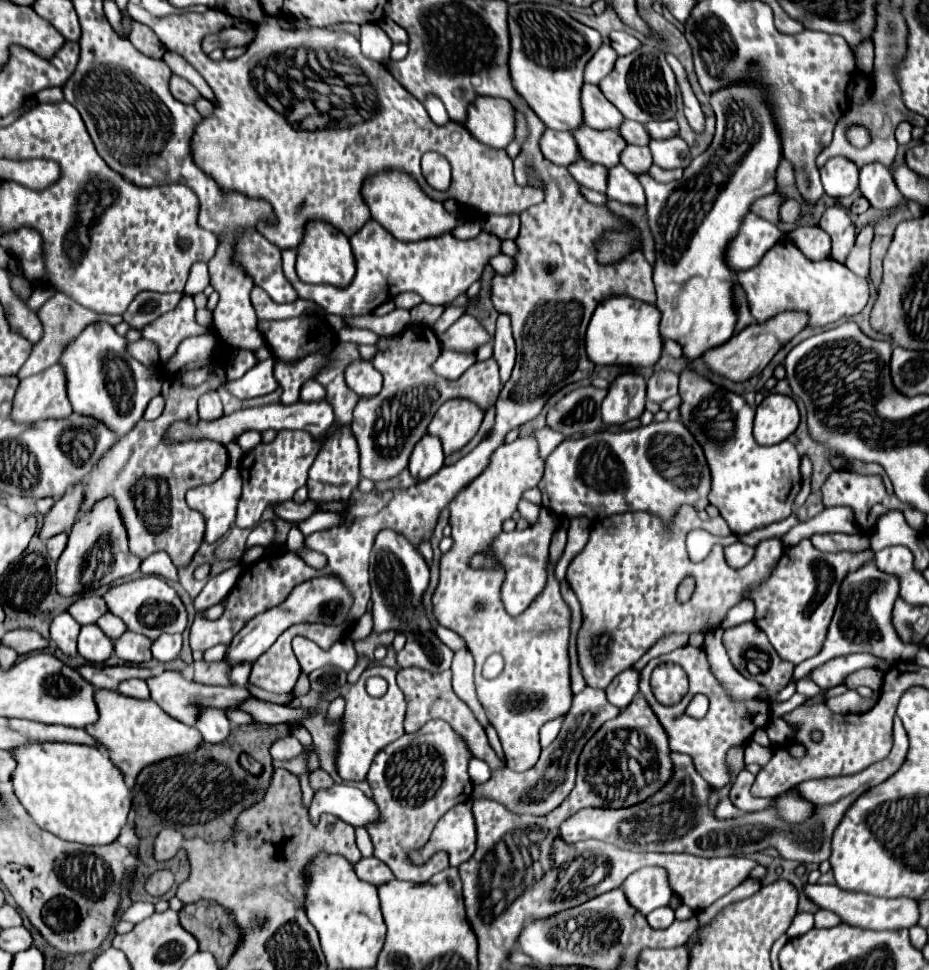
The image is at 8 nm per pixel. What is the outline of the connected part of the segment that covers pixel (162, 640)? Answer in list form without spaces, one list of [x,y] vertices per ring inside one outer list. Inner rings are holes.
[[[167,634],[167,636],[159,636],[159,640],[153,642],[151,652],[153,652],[153,658],[155,660],[171,662],[171,660],[179,658],[181,646],[183,646],[181,634]]]

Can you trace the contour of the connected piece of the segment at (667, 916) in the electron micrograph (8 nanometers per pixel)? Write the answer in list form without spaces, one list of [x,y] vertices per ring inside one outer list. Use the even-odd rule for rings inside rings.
[[[669,906],[657,908],[655,912],[649,912],[649,914],[647,914],[647,922],[649,922],[653,928],[667,928],[673,920],[675,920],[675,912],[673,912]]]

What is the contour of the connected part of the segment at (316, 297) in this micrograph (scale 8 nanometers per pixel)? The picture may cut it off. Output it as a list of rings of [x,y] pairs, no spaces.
[[[369,220],[357,234],[349,238],[355,260],[357,274],[349,288],[341,290],[329,284],[305,284],[297,278],[295,263],[296,249],[283,250],[283,272],[285,278],[293,284],[299,298],[313,300],[323,306],[327,314],[337,316],[363,316],[371,314],[379,304],[393,300],[401,292],[417,292],[427,304],[451,304],[459,294],[467,292],[467,288],[481,278],[489,260],[501,254],[501,238],[491,232],[481,232],[471,240],[459,240],[451,234],[439,236],[435,240],[419,240],[419,242],[399,242],[393,238],[379,222]]]

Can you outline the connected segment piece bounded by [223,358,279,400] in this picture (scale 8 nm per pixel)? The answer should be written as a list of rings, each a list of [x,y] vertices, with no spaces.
[[[273,358],[259,362],[255,368],[251,368],[239,380],[223,378],[223,386],[227,388],[227,392],[231,396],[235,396],[239,400],[271,394],[273,390],[279,388],[279,384],[277,384],[277,380],[273,376]]]

